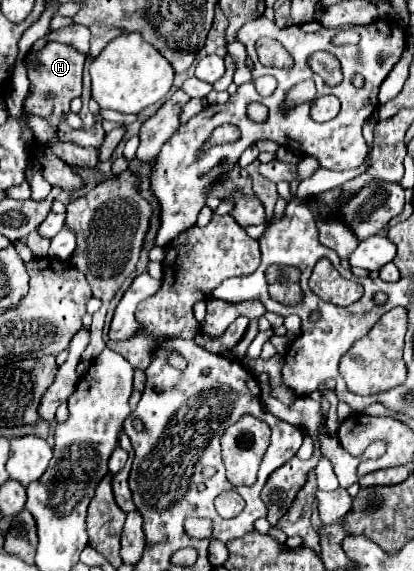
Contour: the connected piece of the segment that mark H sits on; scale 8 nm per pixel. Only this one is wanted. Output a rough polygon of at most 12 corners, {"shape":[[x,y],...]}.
{"shape":[[49,42],[25,58],[31,112],[59,126],[87,54]]}

